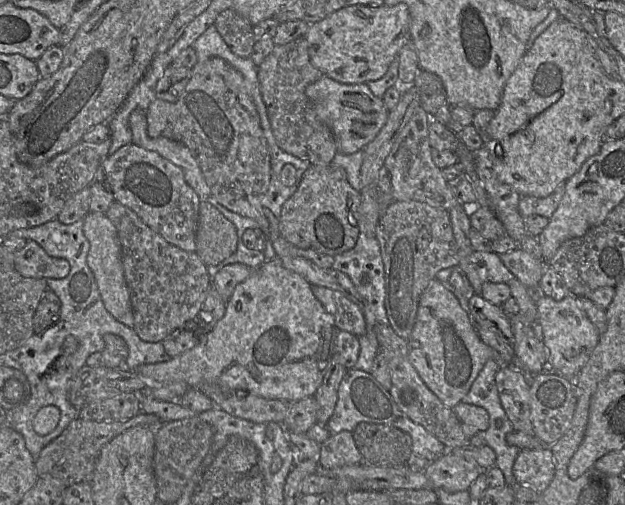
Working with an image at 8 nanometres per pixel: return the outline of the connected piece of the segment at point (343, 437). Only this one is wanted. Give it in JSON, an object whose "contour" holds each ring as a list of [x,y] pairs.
{"contour":[[[341,431],[331,434],[320,444],[320,452],[316,459],[318,467],[331,469],[360,463],[360,454],[357,450],[352,433]]]}

